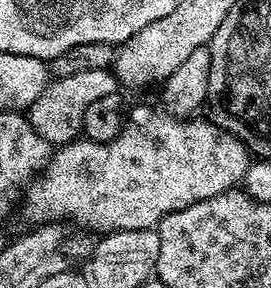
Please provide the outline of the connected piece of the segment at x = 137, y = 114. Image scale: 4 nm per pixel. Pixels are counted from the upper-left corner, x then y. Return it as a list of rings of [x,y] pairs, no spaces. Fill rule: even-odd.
[[[138,107],[131,115],[129,112],[122,131],[107,143],[79,137],[72,143],[61,144],[51,154],[50,162],[25,184],[22,211],[31,219],[31,224],[69,221],[75,228],[90,233],[154,229],[168,213],[188,209],[188,205],[196,205],[196,201],[233,191],[241,184],[252,156],[235,135],[220,129],[206,117],[179,117],[165,109],[157,110]]]

